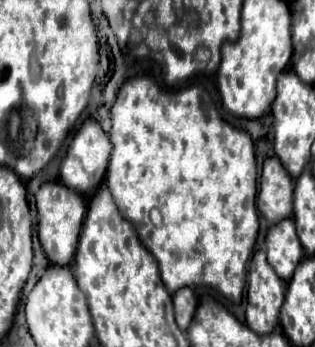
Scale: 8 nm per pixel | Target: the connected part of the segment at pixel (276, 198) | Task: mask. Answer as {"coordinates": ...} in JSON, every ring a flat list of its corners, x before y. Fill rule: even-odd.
{"coordinates":[[276,155,266,157,260,175,260,195,258,209,270,223,276,223,284,217,292,217,292,191,294,179,282,167]]}

